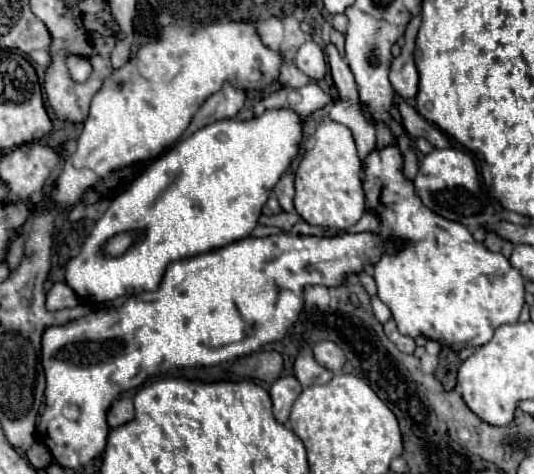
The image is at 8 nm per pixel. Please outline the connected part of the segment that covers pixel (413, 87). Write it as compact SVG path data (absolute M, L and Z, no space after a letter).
M420 16L414 17L409 22L404 34L405 44L401 49L401 55L393 59L393 65L389 71L389 81L395 89L395 93L403 99L413 99L417 95L419 79L417 79L415 63L413 63L413 51L420 25Z

